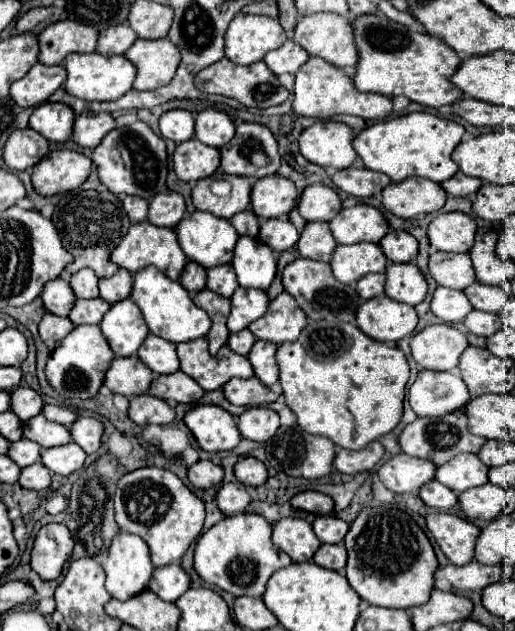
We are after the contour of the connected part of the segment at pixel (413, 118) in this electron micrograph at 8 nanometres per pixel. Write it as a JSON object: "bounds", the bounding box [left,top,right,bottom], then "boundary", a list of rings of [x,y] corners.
{"bounds":[353,112,465,182],"boundary":[[[411,112],[365,128],[359,136],[355,136],[353,148],[361,156],[365,168],[383,172],[393,182],[401,182],[409,176],[423,176],[433,182],[443,182],[459,170],[451,158],[451,152],[461,142],[463,134],[465,128],[453,120],[439,118],[429,112]]]}

